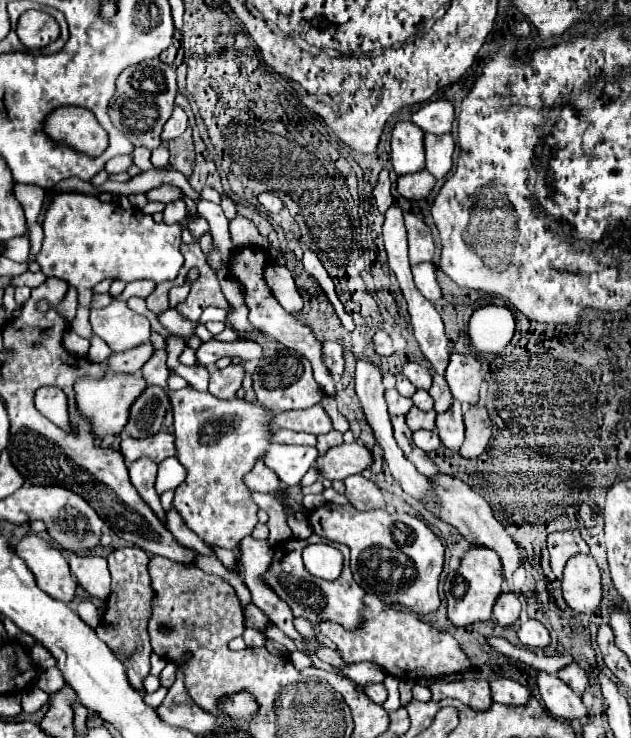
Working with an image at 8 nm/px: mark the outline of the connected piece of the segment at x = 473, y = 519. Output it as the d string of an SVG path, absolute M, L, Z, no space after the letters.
M439 474L437 480L433 482L433 490L435 494L439 496L441 500L441 508L439 506L433 506L431 504L427 506L437 518L441 518L443 522L455 526L459 530L459 534L463 536L463 540L469 544L469 546L485 546L485 548L491 548L499 554L501 562L503 562L503 570L505 570L505 578L509 582L509 590L511 592L517 592L515 586L513 586L513 574L515 570L521 566L521 556L519 556L519 548L515 544L515 540L511 536L507 536L505 528L495 520L493 512L491 512L491 506L471 488L467 486L465 482L457 480L457 478L451 478L451 476L445 476L445 474Z

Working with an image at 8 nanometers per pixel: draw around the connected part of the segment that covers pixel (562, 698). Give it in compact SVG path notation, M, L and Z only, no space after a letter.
M539 672L537 684L539 684L539 692L541 692L541 698L543 698L547 710L555 718L567 720L567 722L587 718L589 710L583 704L581 696L577 696L563 680L559 680L557 676Z

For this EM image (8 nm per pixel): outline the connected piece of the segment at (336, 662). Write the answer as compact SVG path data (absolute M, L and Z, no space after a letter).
M321 648L321 650L317 652L317 658L321 658L323 662L335 667L342 667L346 664L343 658L339 656L339 652L337 652L337 650L331 650L331 648Z

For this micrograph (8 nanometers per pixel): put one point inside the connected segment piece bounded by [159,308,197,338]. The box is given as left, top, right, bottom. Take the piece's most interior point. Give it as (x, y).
(171, 320)

